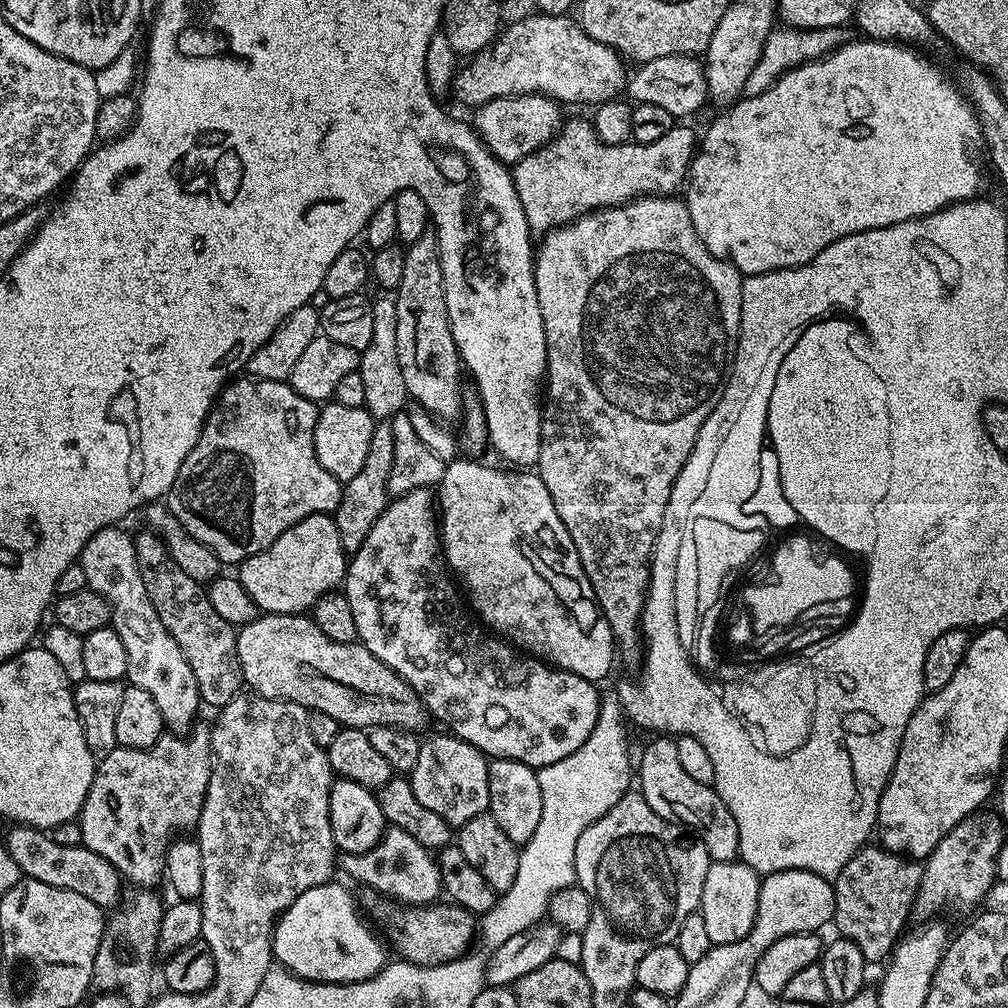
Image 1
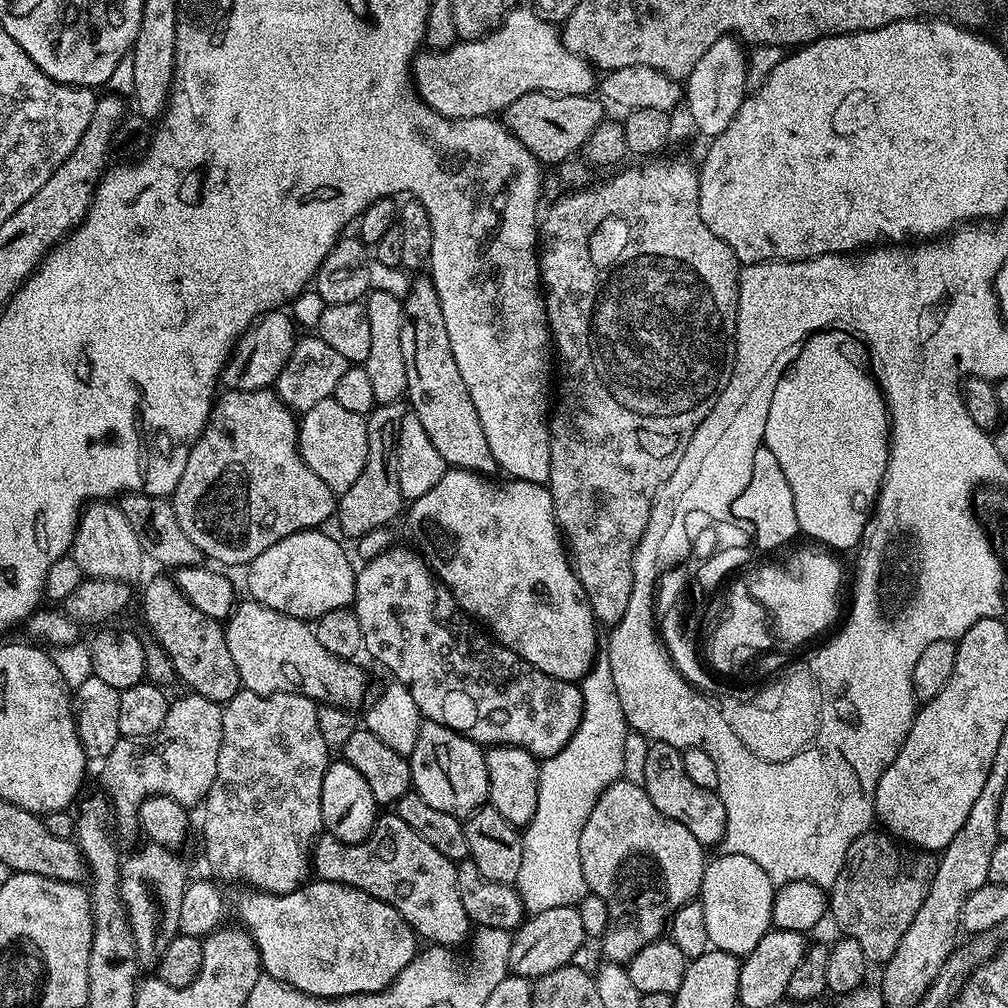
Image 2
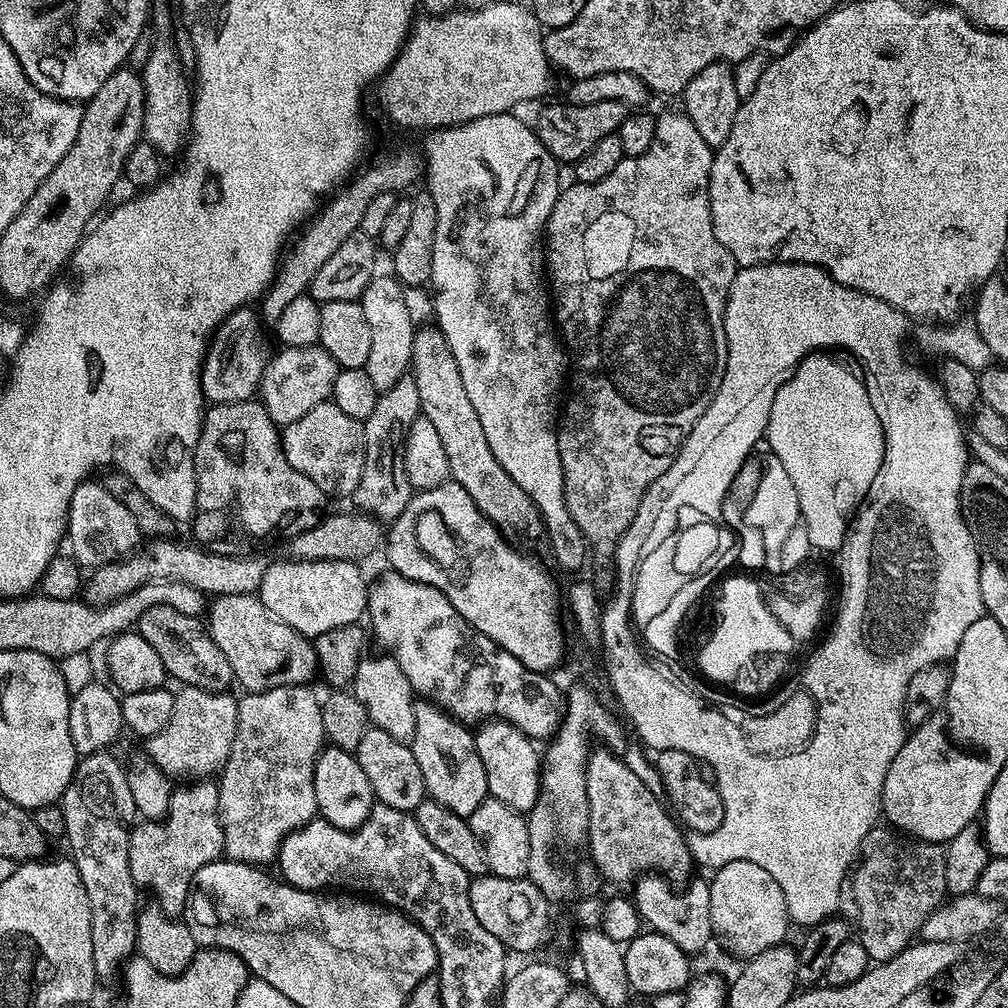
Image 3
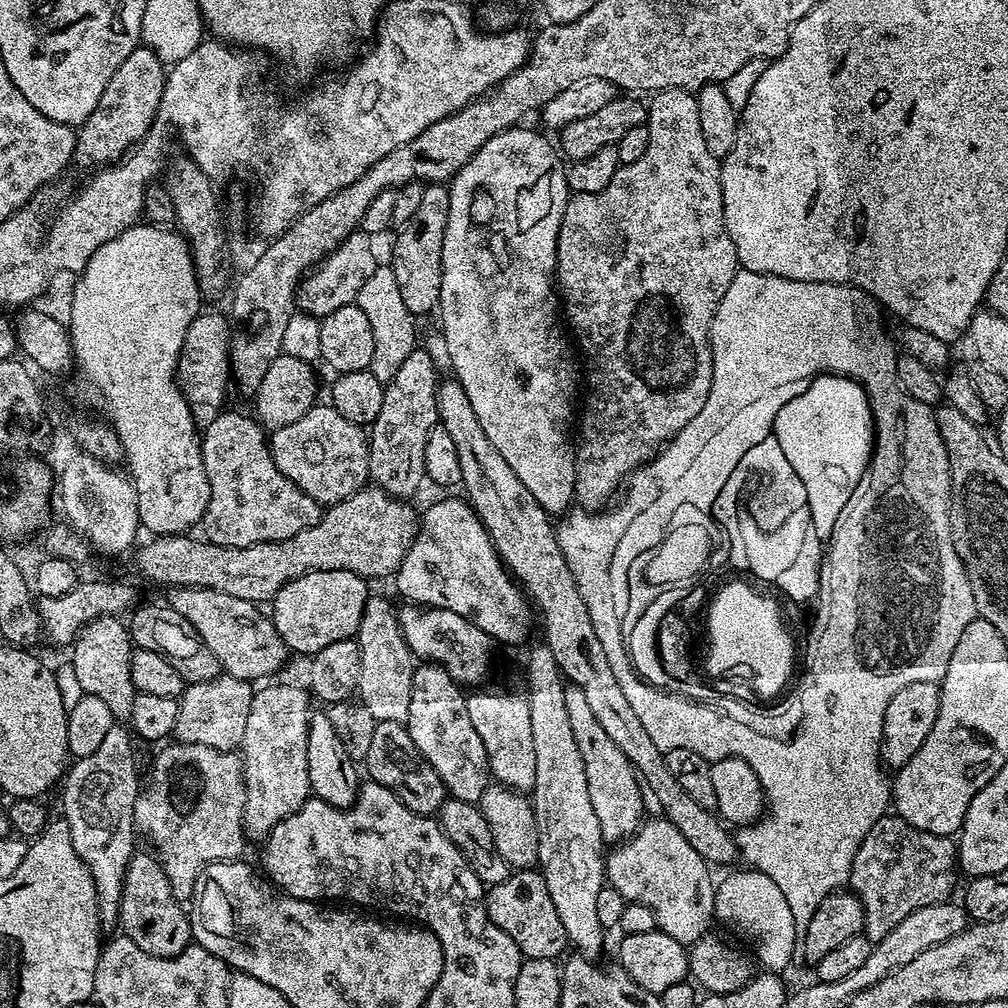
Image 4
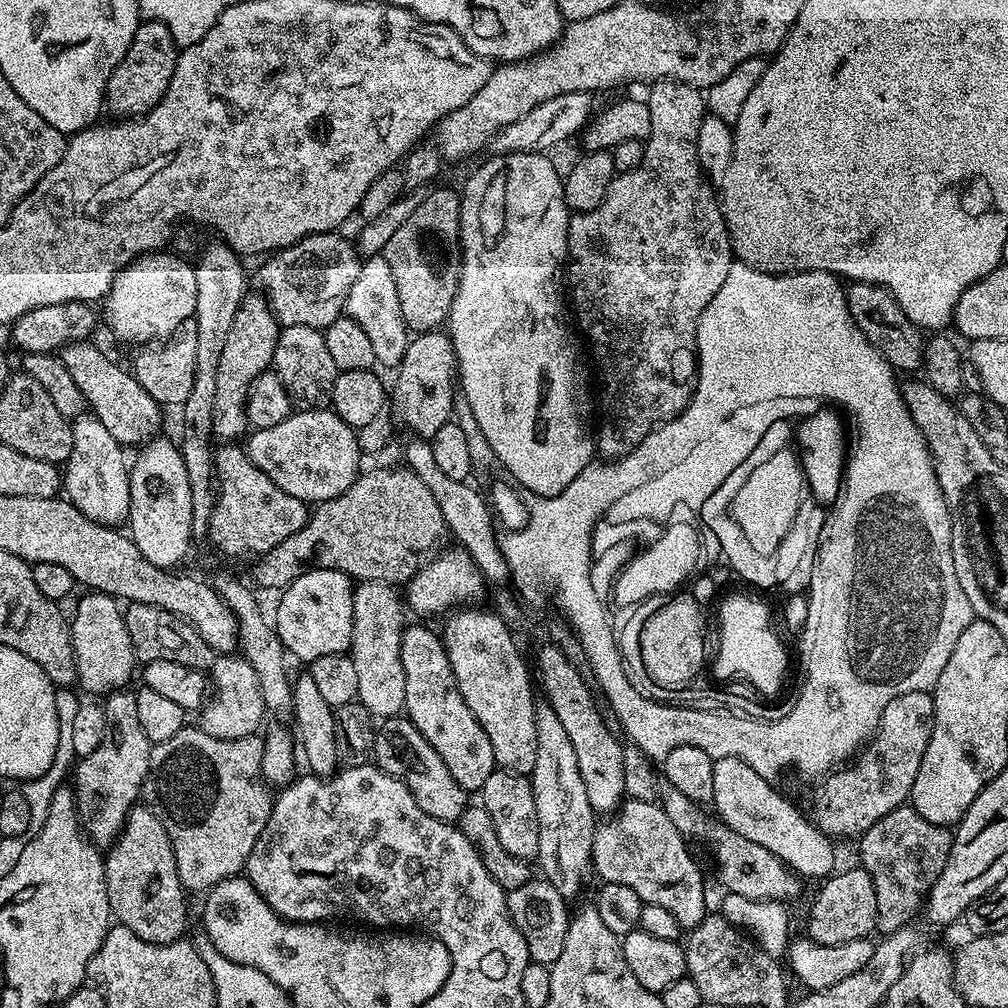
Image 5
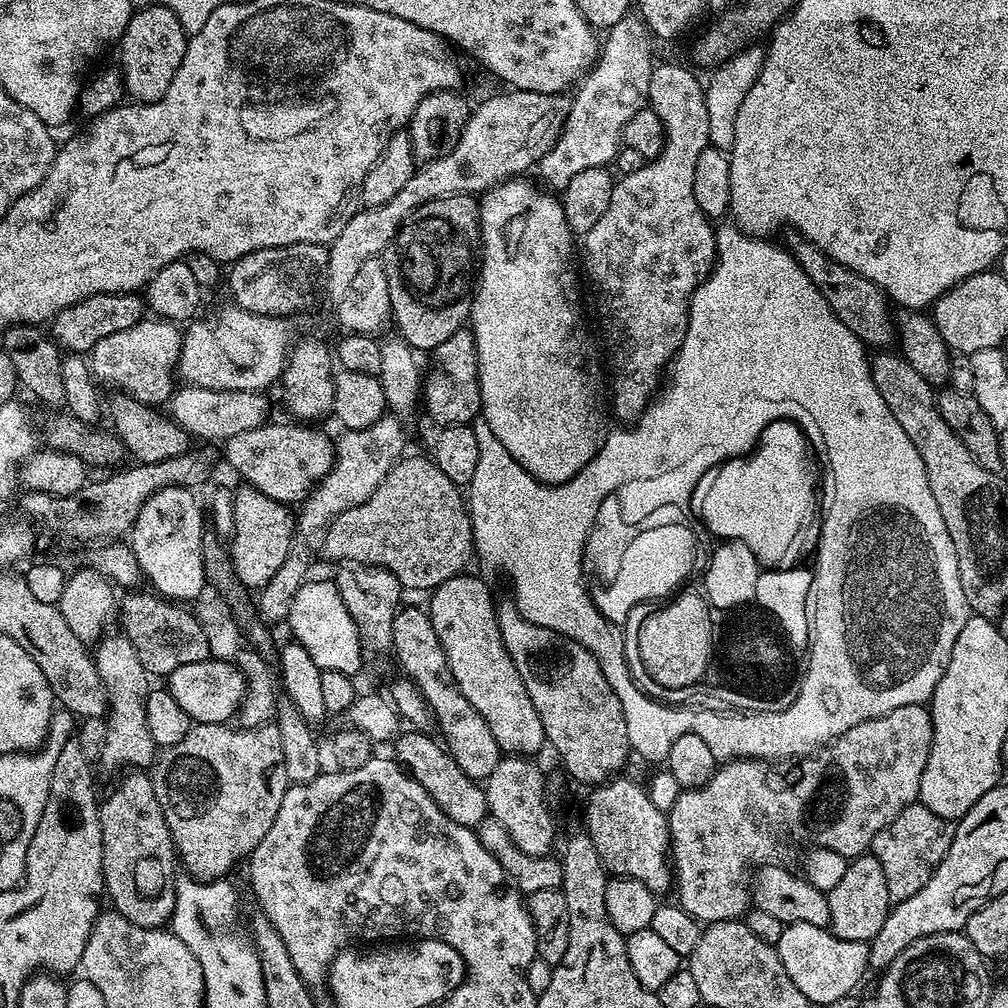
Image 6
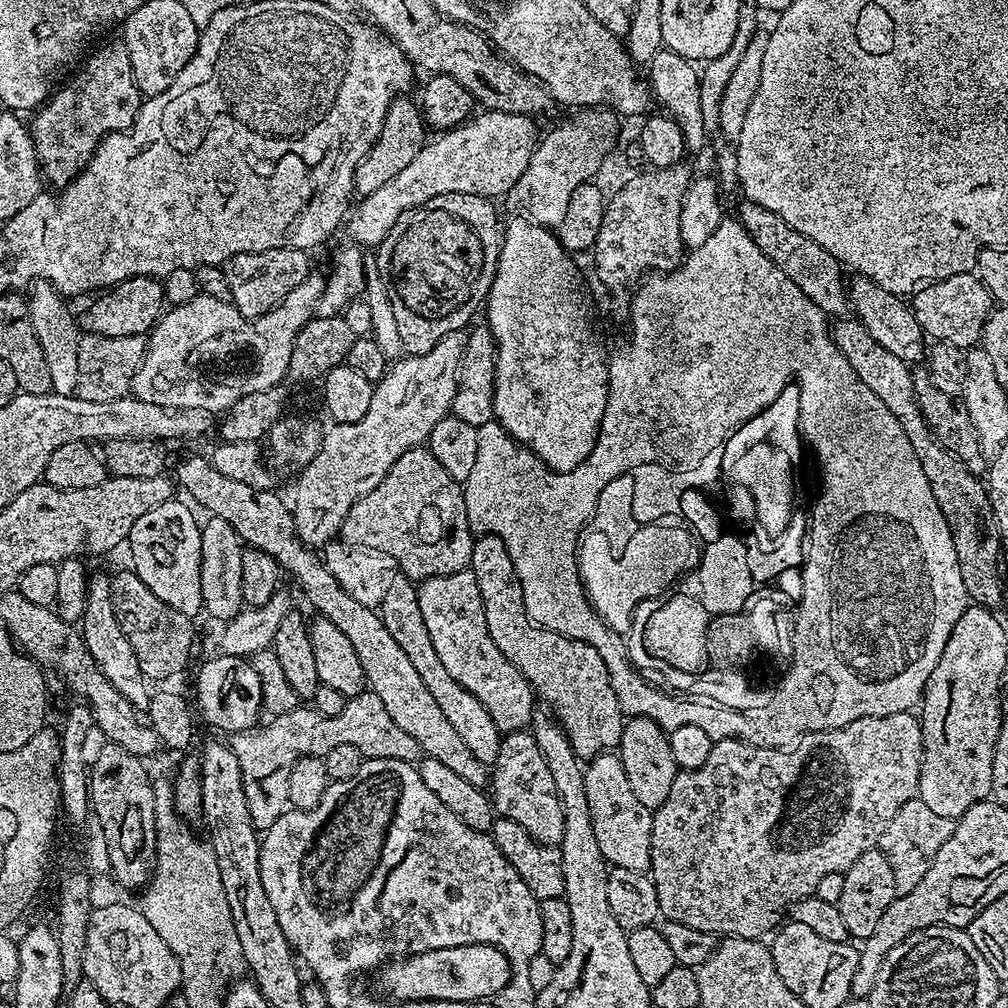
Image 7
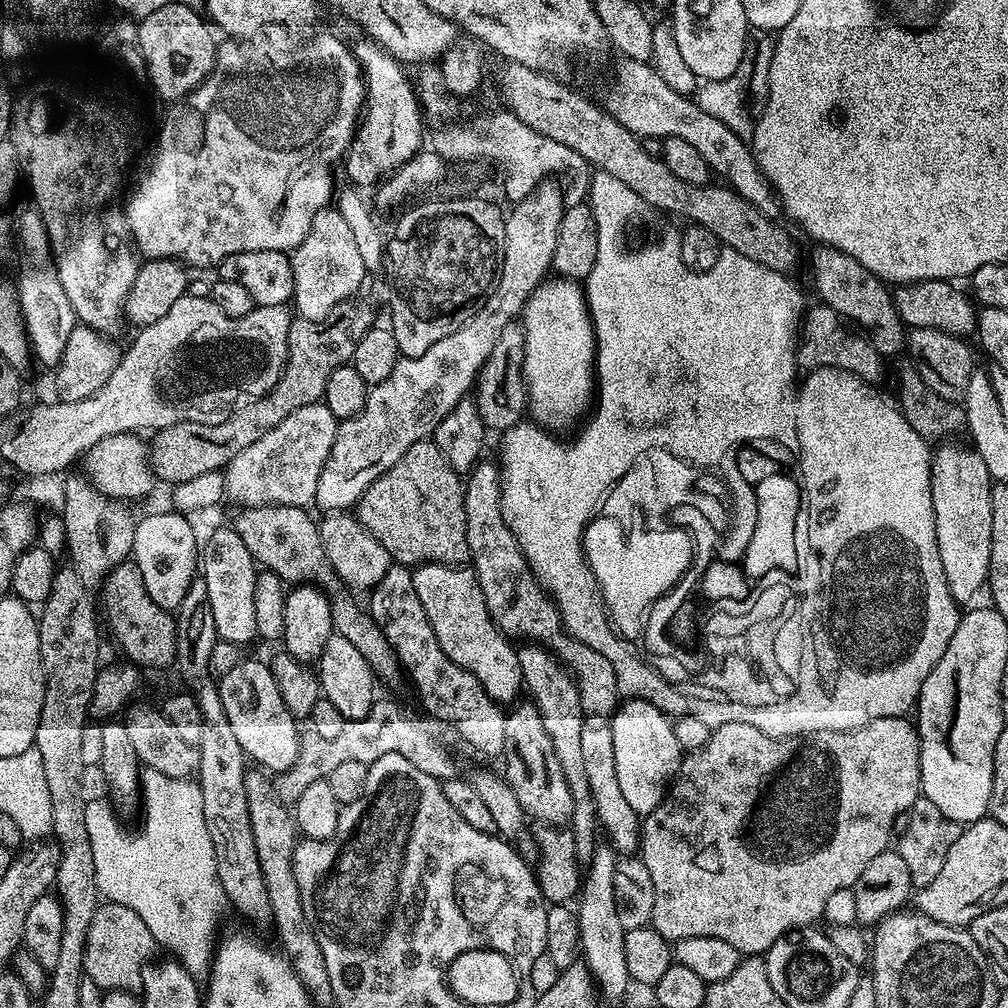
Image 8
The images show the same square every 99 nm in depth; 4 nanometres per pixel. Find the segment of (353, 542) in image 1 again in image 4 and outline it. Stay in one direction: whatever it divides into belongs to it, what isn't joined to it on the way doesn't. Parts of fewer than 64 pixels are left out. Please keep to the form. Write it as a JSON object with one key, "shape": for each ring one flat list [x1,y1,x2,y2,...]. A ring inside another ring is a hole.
{"shape":[[423,348,412,351,394,378,385,383,381,413,368,428,368,475,371,483,387,496,411,501,420,483,425,483,426,438,430,438,430,430,437,427,440,419,437,387,436,364]]}

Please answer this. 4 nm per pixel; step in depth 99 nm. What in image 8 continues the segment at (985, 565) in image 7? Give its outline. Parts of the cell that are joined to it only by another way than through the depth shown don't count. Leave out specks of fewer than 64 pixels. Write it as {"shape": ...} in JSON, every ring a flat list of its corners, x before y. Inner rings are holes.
{"shape":[[823,302,817,303,817,308,809,307,802,321,802,339,796,346,797,365,804,370,838,367,869,382,882,379,885,357,878,350,874,350,874,346,863,335,855,336,852,332,844,332,843,326,845,327,841,317]]}

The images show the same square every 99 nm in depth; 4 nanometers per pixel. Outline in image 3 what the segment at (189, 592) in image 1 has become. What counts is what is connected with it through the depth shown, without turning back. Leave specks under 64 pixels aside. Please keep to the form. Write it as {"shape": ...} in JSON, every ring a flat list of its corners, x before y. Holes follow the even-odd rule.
{"shape":[[154,606,142,614,138,631,150,646,154,646,158,658,162,658,162,666,169,677,181,680,181,685,190,688,201,688,207,692,227,692,233,687,234,677,230,670,230,662,226,662,226,654,218,650,214,638,208,633,203,619,178,614,170,606]]}

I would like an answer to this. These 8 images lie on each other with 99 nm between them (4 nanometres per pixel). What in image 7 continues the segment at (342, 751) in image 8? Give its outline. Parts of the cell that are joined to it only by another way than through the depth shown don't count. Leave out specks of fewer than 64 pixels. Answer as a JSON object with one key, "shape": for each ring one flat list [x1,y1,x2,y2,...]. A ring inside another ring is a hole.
{"shape":[[369,690,349,698,342,714,327,716,315,706,297,706,290,710,290,714,278,714,267,722,269,724,261,723,255,728,247,728,245,732,235,733,230,740,244,775,252,820,260,830,274,826,281,814,288,811,290,774,301,756,323,758,336,746,354,746,361,757,373,760,416,762,422,756,419,743,398,728,389,711,382,706,381,699]]}

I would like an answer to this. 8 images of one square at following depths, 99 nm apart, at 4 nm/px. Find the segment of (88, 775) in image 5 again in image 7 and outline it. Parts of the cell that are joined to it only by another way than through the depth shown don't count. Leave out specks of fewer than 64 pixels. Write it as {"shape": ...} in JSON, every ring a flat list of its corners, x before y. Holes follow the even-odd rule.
{"shape":[[89,575,87,583,87,596,82,619,82,635,86,642,86,650,90,658,106,674,106,678,114,686,114,690,122,693,137,710,147,709,150,699,150,684,142,674,142,666,138,666,138,658,126,634,122,634,122,626,118,626,118,614,114,614,112,601,112,576]]}

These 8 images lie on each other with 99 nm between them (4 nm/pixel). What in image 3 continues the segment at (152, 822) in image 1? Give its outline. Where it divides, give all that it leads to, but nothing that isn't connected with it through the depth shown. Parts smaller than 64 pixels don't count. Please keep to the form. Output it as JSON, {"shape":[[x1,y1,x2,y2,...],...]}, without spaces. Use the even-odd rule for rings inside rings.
{"shape":[[181,687,174,698,174,714,170,714,170,722,166,722,158,734,147,737,146,753,149,759,171,778,212,778,223,772,234,746,234,734,238,726,238,700,232,695,231,691,207,692,201,688]]}

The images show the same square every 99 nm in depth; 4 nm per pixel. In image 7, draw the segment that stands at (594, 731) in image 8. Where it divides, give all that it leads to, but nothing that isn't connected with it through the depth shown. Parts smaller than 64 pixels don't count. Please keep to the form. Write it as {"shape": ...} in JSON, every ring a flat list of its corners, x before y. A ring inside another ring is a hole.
{"shape":[[609,750,600,753,583,765,586,782,586,803,590,806,590,823,594,826,594,838,598,838,598,850,612,868,647,873,652,866,650,858,650,830,653,809,642,806,630,790,630,778,622,766,619,755]]}

